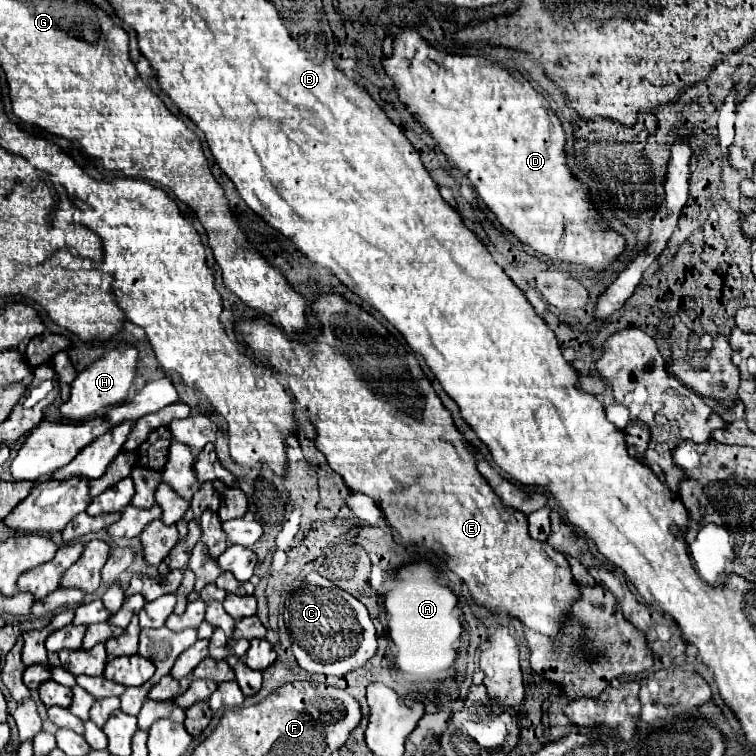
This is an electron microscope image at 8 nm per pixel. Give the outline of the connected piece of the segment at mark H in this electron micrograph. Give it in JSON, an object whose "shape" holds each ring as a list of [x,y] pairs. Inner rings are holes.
{"shape":[[[125,342],[117,344],[103,358],[95,360],[87,370],[78,373],[77,378],[71,384],[69,402],[61,404],[61,408],[59,408],[61,414],[71,422],[83,422],[83,420],[95,416],[101,408],[123,402],[127,398],[131,382],[133,382],[133,378],[137,374],[137,360],[139,360],[139,352],[137,352],[135,346],[129,346]]]}

